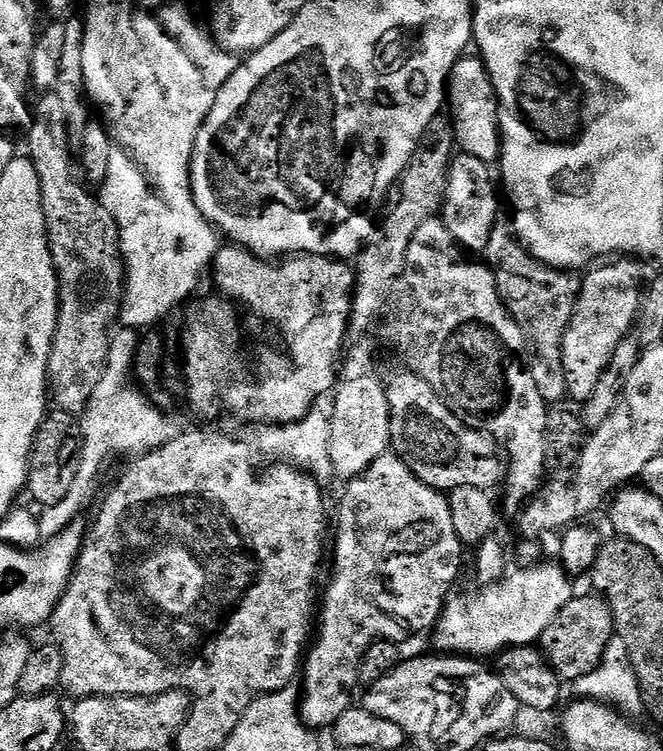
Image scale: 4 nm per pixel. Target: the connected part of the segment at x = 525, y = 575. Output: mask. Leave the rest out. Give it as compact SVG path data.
M559 563L540 564L521 572L505 575L499 582L483 587L473 596L453 595L440 612L436 627L431 629L437 653L463 658L495 657L507 648L535 645L541 634L558 618L562 606L574 595L573 577Z

